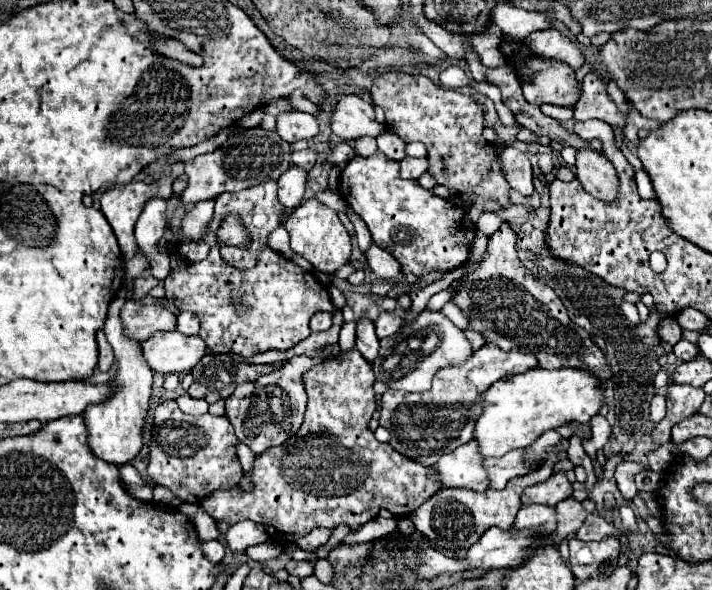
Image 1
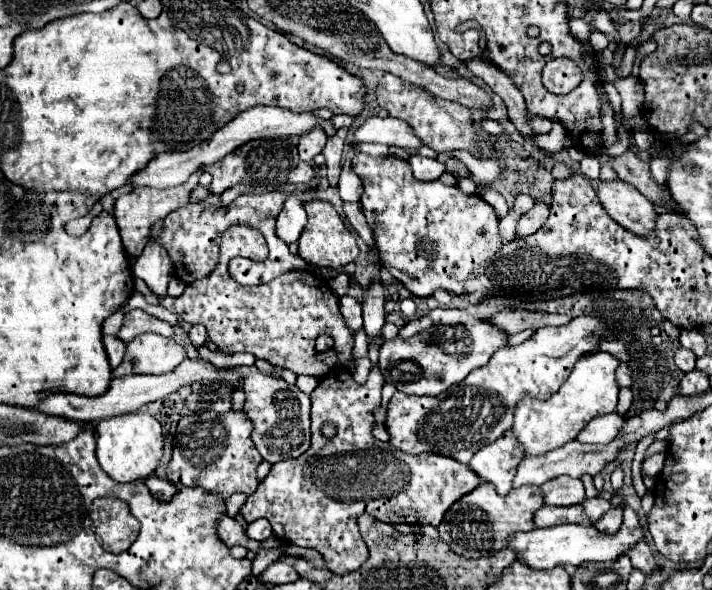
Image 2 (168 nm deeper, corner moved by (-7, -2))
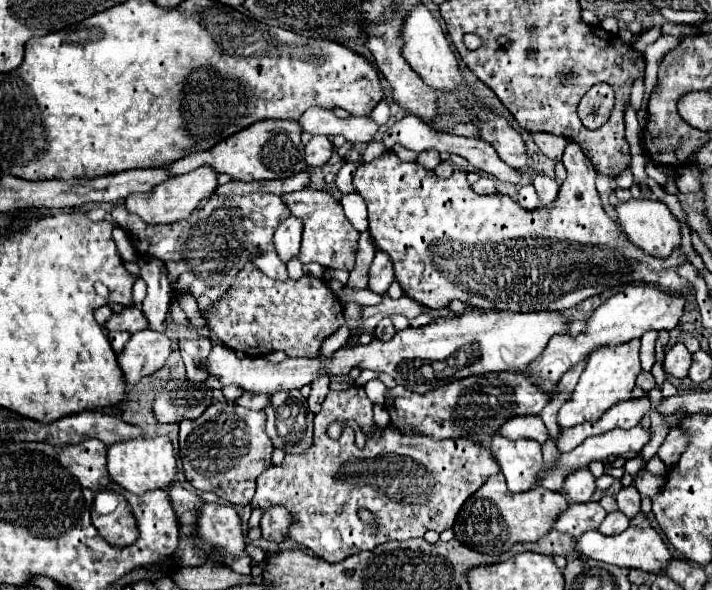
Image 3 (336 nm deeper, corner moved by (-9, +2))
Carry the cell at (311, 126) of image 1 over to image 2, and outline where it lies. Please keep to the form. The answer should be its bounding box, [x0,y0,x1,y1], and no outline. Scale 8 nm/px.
[298,128,326,162]

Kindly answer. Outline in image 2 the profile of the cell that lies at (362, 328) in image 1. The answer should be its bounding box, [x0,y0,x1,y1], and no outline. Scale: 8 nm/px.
[364,282,386,340]

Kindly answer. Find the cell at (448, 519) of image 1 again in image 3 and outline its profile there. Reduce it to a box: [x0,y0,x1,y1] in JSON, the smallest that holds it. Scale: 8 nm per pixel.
[452,474,568,556]

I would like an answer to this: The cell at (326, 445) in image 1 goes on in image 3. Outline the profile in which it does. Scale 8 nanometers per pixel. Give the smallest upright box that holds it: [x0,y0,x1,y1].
[250,388,500,562]

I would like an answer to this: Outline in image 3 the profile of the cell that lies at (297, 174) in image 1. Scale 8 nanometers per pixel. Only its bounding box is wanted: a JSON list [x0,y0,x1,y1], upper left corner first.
[274,216,302,264]

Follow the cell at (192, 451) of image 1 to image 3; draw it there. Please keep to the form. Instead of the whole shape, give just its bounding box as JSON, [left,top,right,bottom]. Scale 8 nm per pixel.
[180,404,272,506]

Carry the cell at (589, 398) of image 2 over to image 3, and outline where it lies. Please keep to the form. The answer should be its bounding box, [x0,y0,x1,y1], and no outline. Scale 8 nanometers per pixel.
[558,340,640,428]

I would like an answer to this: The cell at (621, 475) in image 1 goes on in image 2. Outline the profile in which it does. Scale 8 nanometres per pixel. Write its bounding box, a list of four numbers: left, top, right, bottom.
[642,454,664,478]

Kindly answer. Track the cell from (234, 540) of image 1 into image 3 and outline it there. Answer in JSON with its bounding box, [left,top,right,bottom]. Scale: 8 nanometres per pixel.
[260,506,294,542]

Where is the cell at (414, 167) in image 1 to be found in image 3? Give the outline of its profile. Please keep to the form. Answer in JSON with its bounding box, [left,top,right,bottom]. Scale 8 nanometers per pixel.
[418,150,440,170]

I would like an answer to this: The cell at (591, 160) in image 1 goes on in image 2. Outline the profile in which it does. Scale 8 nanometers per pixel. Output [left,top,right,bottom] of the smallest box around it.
[596,180,656,236]

